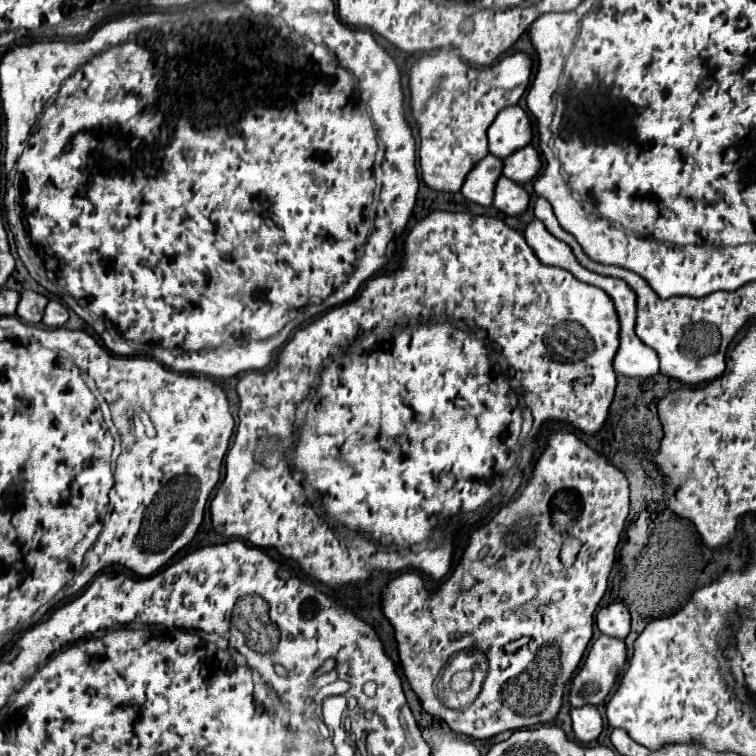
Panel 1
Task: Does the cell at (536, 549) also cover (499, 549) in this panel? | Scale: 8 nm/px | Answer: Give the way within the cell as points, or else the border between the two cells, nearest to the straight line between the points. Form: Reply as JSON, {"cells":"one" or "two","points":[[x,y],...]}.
{"cells":"one","points":[[518,554]]}

